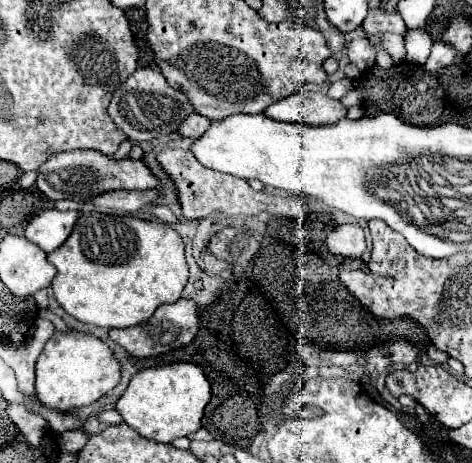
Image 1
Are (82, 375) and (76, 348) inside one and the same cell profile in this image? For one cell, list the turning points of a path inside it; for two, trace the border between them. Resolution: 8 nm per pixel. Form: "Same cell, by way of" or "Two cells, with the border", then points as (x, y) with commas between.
Same cell, by way of (77, 362)

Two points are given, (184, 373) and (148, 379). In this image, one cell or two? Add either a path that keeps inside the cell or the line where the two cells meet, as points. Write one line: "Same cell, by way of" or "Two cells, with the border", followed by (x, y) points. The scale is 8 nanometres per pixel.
Same cell, by way of (165, 372)

